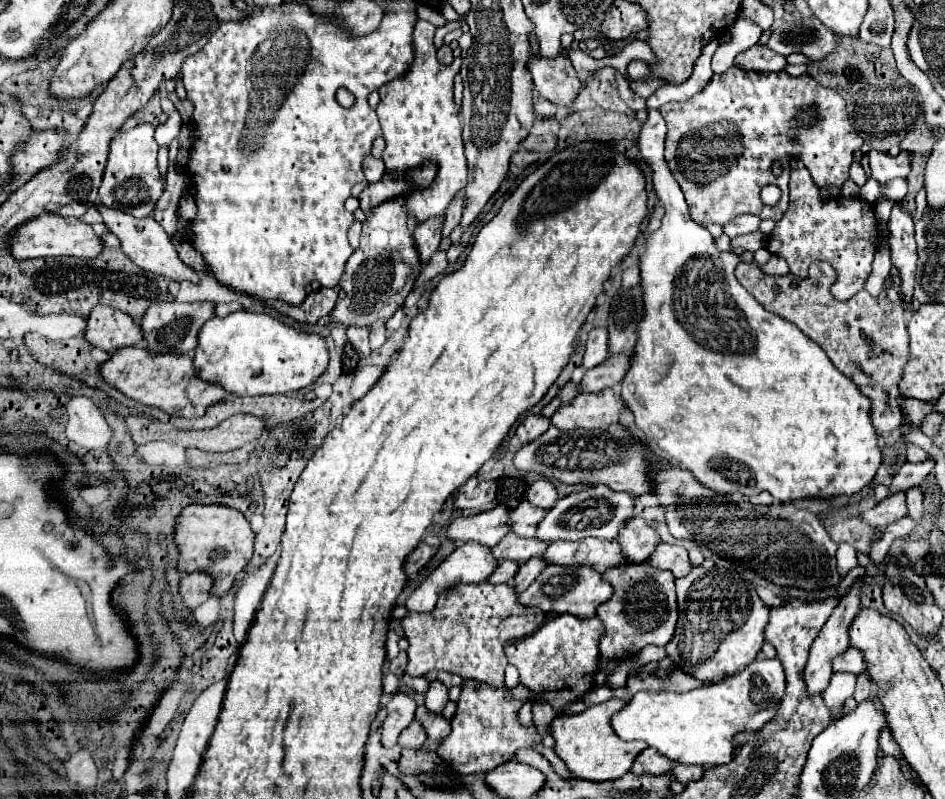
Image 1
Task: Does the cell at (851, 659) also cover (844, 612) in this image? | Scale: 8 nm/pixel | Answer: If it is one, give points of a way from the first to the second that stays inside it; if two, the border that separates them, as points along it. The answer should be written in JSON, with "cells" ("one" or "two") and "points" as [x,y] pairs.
{"cells":"two","points":[[834,673],[832,669],[833,660],[836,657],[839,657],[841,654],[843,654],[843,652],[847,650],[847,648],[849,648],[850,645]]}

